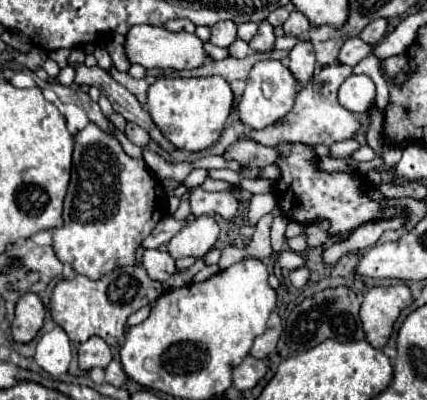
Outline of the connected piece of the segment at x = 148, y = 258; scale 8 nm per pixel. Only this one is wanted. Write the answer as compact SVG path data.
M146 249L144 251L144 255L142 255L142 267L150 275L150 279L160 281L160 283L164 283L176 271L174 259L168 253L158 251L158 249Z

